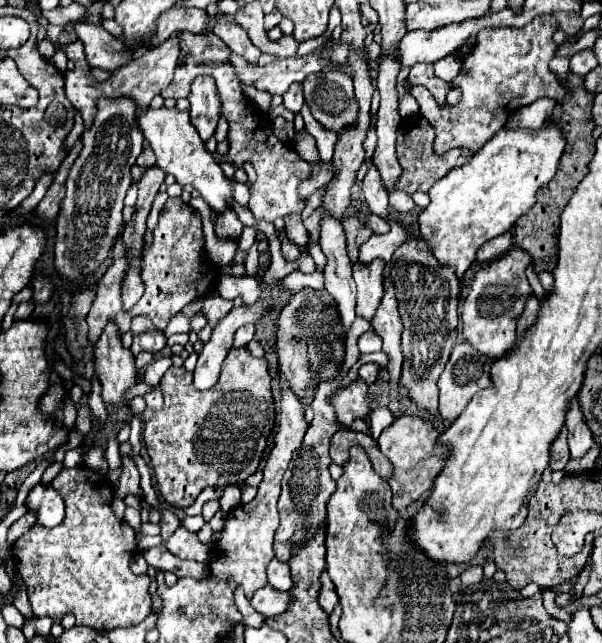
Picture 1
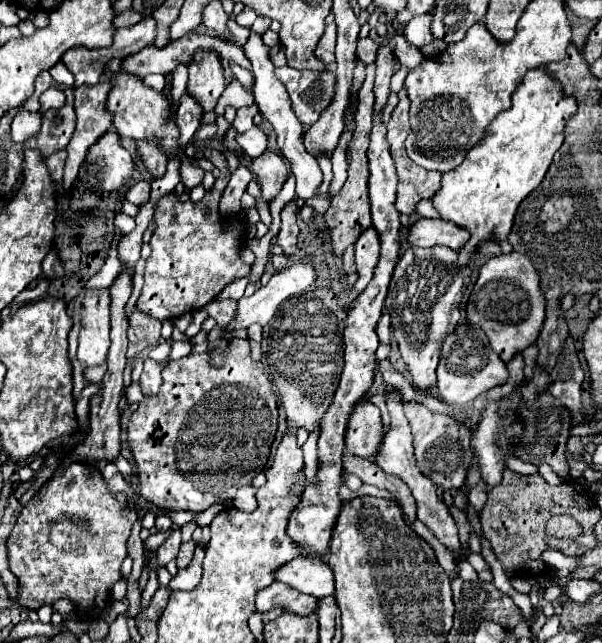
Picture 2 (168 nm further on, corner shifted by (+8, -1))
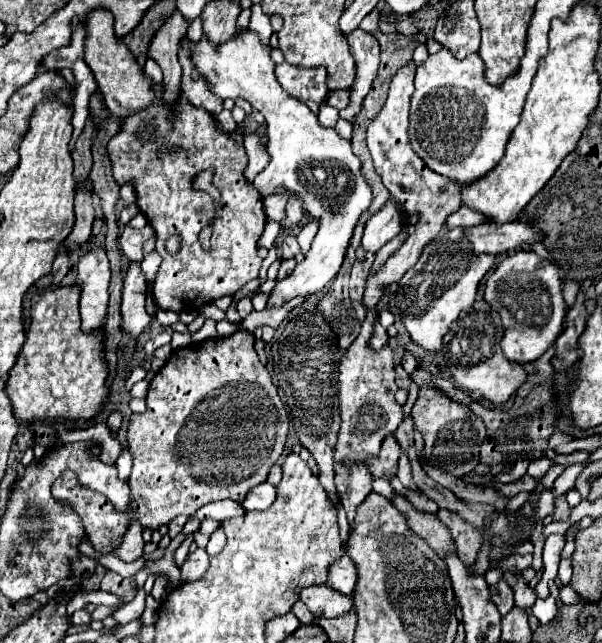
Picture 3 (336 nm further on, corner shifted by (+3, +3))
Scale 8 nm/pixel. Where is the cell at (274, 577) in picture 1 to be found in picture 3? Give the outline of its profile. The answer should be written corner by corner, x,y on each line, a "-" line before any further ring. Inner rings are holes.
342,556
338,562
334,562
328,568
328,582
326,586
334,588
340,594
352,594
354,592
354,562
350,558

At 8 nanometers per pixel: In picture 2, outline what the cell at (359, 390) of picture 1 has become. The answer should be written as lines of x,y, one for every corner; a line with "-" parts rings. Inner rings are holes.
361,400
351,418
345,436
345,452
359,458
373,458
377,446
381,444
381,434
385,434
379,408
371,400

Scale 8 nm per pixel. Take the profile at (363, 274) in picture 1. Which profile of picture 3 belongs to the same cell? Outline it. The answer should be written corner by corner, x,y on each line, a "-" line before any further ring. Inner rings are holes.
392,198
382,206
378,214
374,214
366,226
364,226
364,236
362,236
362,248
376,254
386,242
390,242
394,236
398,236
402,224
402,208
400,204

